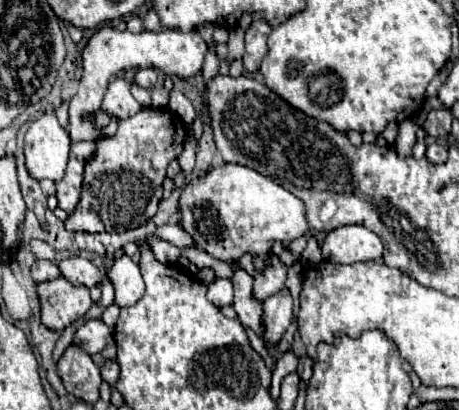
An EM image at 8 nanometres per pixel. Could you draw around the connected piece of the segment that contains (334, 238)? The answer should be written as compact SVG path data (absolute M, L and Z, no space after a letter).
M344 225L330 231L322 243L322 255L334 263L356 263L380 259L384 245L380 237L362 225Z

